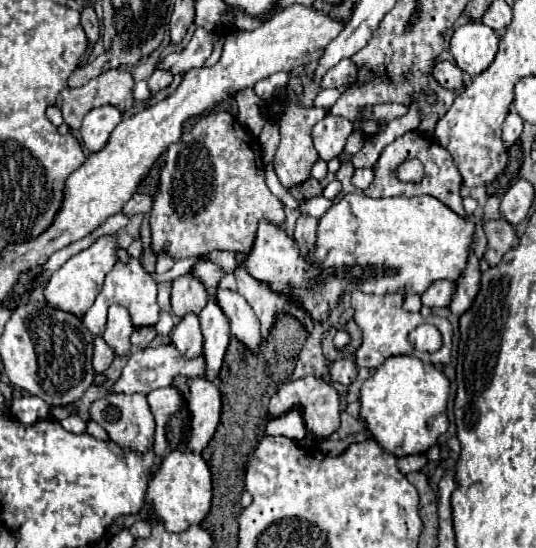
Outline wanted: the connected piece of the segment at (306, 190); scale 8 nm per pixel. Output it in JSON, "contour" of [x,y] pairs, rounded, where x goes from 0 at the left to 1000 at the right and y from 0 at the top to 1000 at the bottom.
{"contour":[[[576,325],[573,332],[565,332],[565,336],[550,339],[550,343],[543,343],[539,350],[543,350],[543,358],[547,358],[547,361],[554,361],[558,369],[565,369],[565,365],[576,365],[576,361],[599,358],[603,339],[599,339],[588,325]]]}

